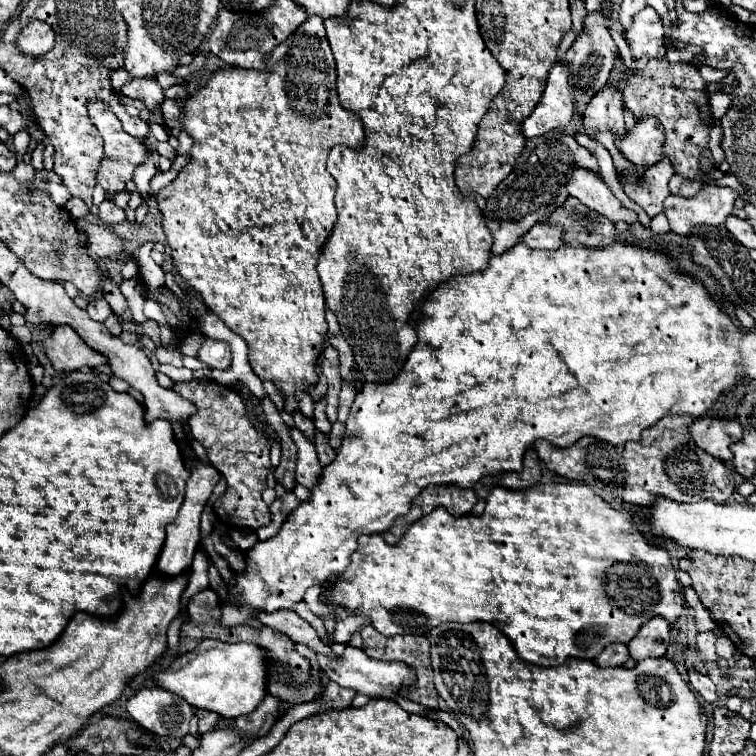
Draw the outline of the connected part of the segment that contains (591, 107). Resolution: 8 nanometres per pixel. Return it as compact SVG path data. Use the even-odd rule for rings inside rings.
M603 88L583 112L585 134L591 140L597 140L597 132L611 132L615 136L625 134L623 124L623 106L619 102L619 90Z

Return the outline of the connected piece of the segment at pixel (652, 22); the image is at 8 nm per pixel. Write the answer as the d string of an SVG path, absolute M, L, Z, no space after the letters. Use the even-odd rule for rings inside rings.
M651 6L635 14L633 24L625 32L625 40L631 50L641 50L643 56L665 58L663 26L657 12Z

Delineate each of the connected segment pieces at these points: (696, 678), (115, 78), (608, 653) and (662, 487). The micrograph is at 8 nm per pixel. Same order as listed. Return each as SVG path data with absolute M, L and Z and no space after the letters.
M689 674L689 684L693 686L695 692L701 694L701 698L705 702L717 702L717 690L715 690L715 684L711 682L709 676L701 676L701 674Z
M119 68L119 70L115 70L115 72L111 74L111 82L113 82L113 88L121 94L121 88L123 88L127 82L131 82L131 76L127 74L125 68Z
M615 644L615 646L607 646L607 650L603 650L595 658L595 664L605 668L605 666L621 666L627 660L629 660L627 658L627 644Z
M685 416L663 418L655 426L642 431L639 442L627 442L623 448L625 486L623 502L637 506L653 506L657 496L665 496L675 502L699 502L713 500L723 504L735 492L735 470L727 464L703 454L685 426Z

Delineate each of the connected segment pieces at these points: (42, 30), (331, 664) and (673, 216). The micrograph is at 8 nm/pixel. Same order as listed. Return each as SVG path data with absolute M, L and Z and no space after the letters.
M31 22L19 36L19 48L25 54L47 54L55 42L55 32L45 22Z
M347 646L343 654L339 654L337 658L329 658L325 654L317 654L317 664L323 670L323 674L337 682L343 688L351 688L357 690L359 694L367 694L371 698L375 696L387 696L393 698L399 694L401 686L411 686L411 678L415 678L415 674L411 674L409 666L403 666L403 662L379 662L379 660L371 660L363 650Z
M707 184L693 198L669 196L665 200L665 216L675 234L689 236L695 226L725 224L737 196L739 194L733 188Z

